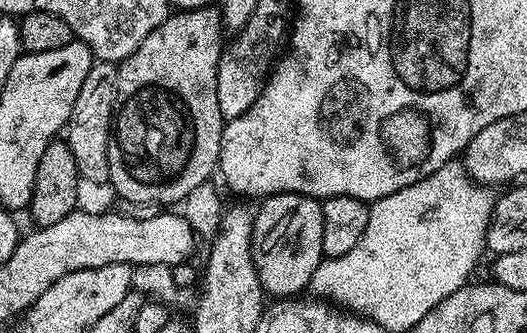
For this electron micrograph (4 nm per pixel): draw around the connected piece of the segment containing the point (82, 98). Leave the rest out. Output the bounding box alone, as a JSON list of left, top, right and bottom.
[65,61,118,184]

